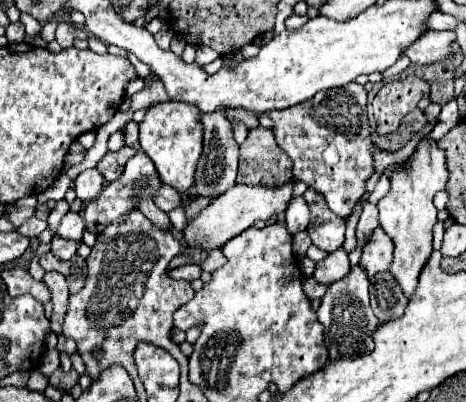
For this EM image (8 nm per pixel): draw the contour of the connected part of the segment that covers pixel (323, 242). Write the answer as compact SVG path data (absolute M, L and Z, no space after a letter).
M312 188L304 192L304 200L312 214L310 228L306 228L308 236L312 238L312 244L326 252L338 250L344 244L344 230L346 230L344 218L334 216L334 212L330 212L330 208L326 206L322 194L314 192Z

